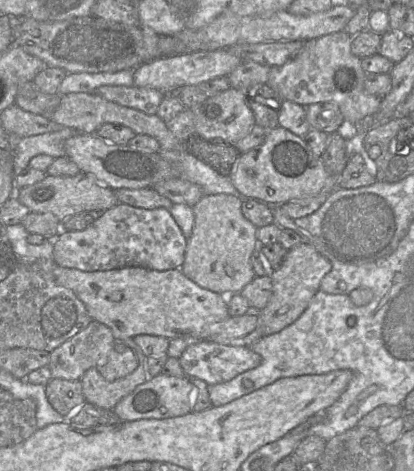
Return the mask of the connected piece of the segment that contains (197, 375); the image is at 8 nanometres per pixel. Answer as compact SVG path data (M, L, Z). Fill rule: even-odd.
M200 339L190 342L179 361L187 377L215 385L256 368L262 358L247 346L229 346Z

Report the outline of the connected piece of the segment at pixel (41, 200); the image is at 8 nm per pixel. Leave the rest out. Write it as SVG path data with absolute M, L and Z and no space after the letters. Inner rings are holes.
M80 172L75 176L49 176L33 185L16 189L16 198L31 212L51 213L60 221L84 211L105 211L119 202L115 191L100 183L95 177Z

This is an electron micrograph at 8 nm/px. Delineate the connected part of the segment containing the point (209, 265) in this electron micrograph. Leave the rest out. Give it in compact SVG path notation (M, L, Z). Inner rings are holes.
M230 194L204 195L194 206L194 225L187 239L181 271L202 288L229 296L255 277L252 254L259 249L257 227L242 212L242 201Z

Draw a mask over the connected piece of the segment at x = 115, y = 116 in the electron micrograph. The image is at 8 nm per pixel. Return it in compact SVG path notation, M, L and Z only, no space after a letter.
M69 93L62 95L60 105L51 114L50 119L63 127L72 128L77 133L95 133L107 123L129 127L137 135L145 134L155 138L161 150L177 150L183 148L183 142L177 139L168 129L166 123L157 114L149 115L140 110L125 107L109 101L95 93Z

